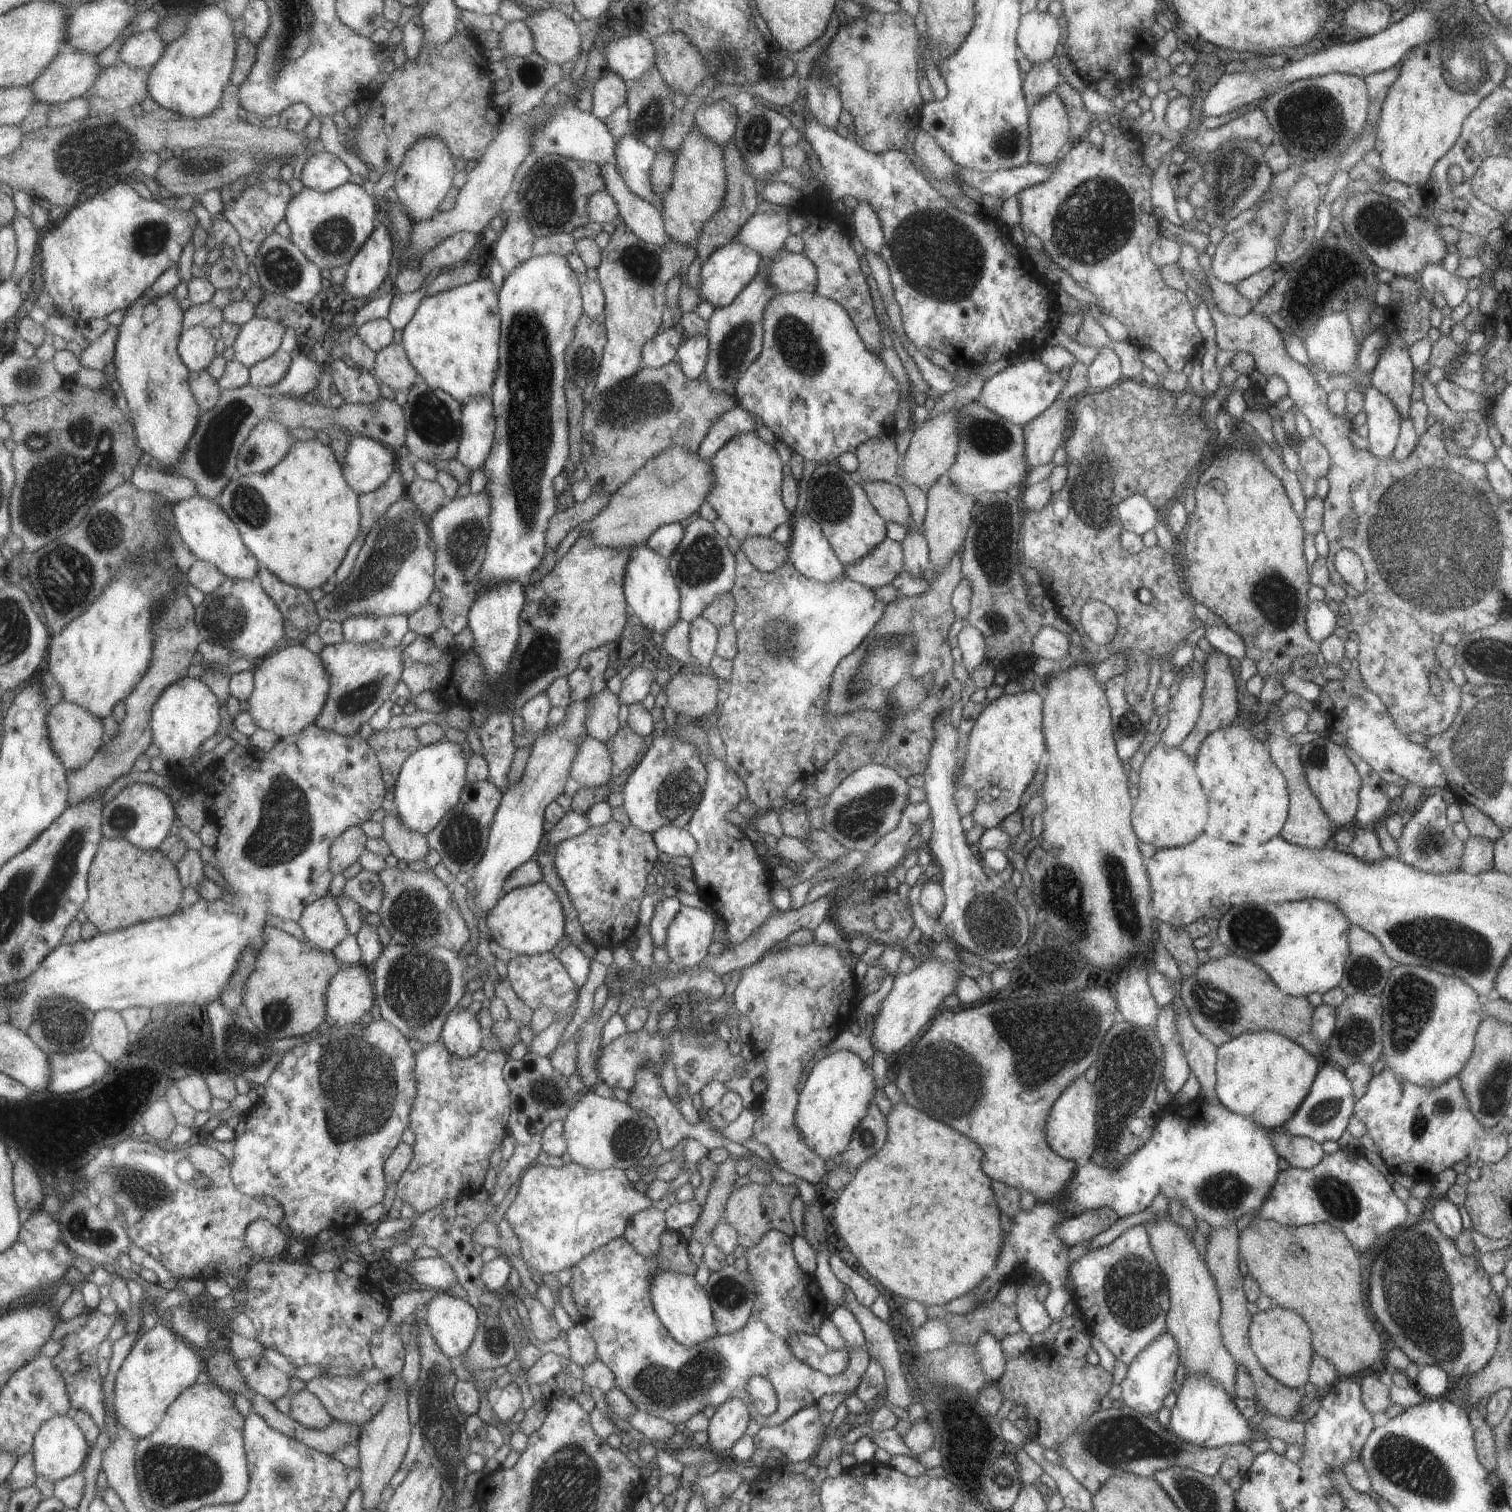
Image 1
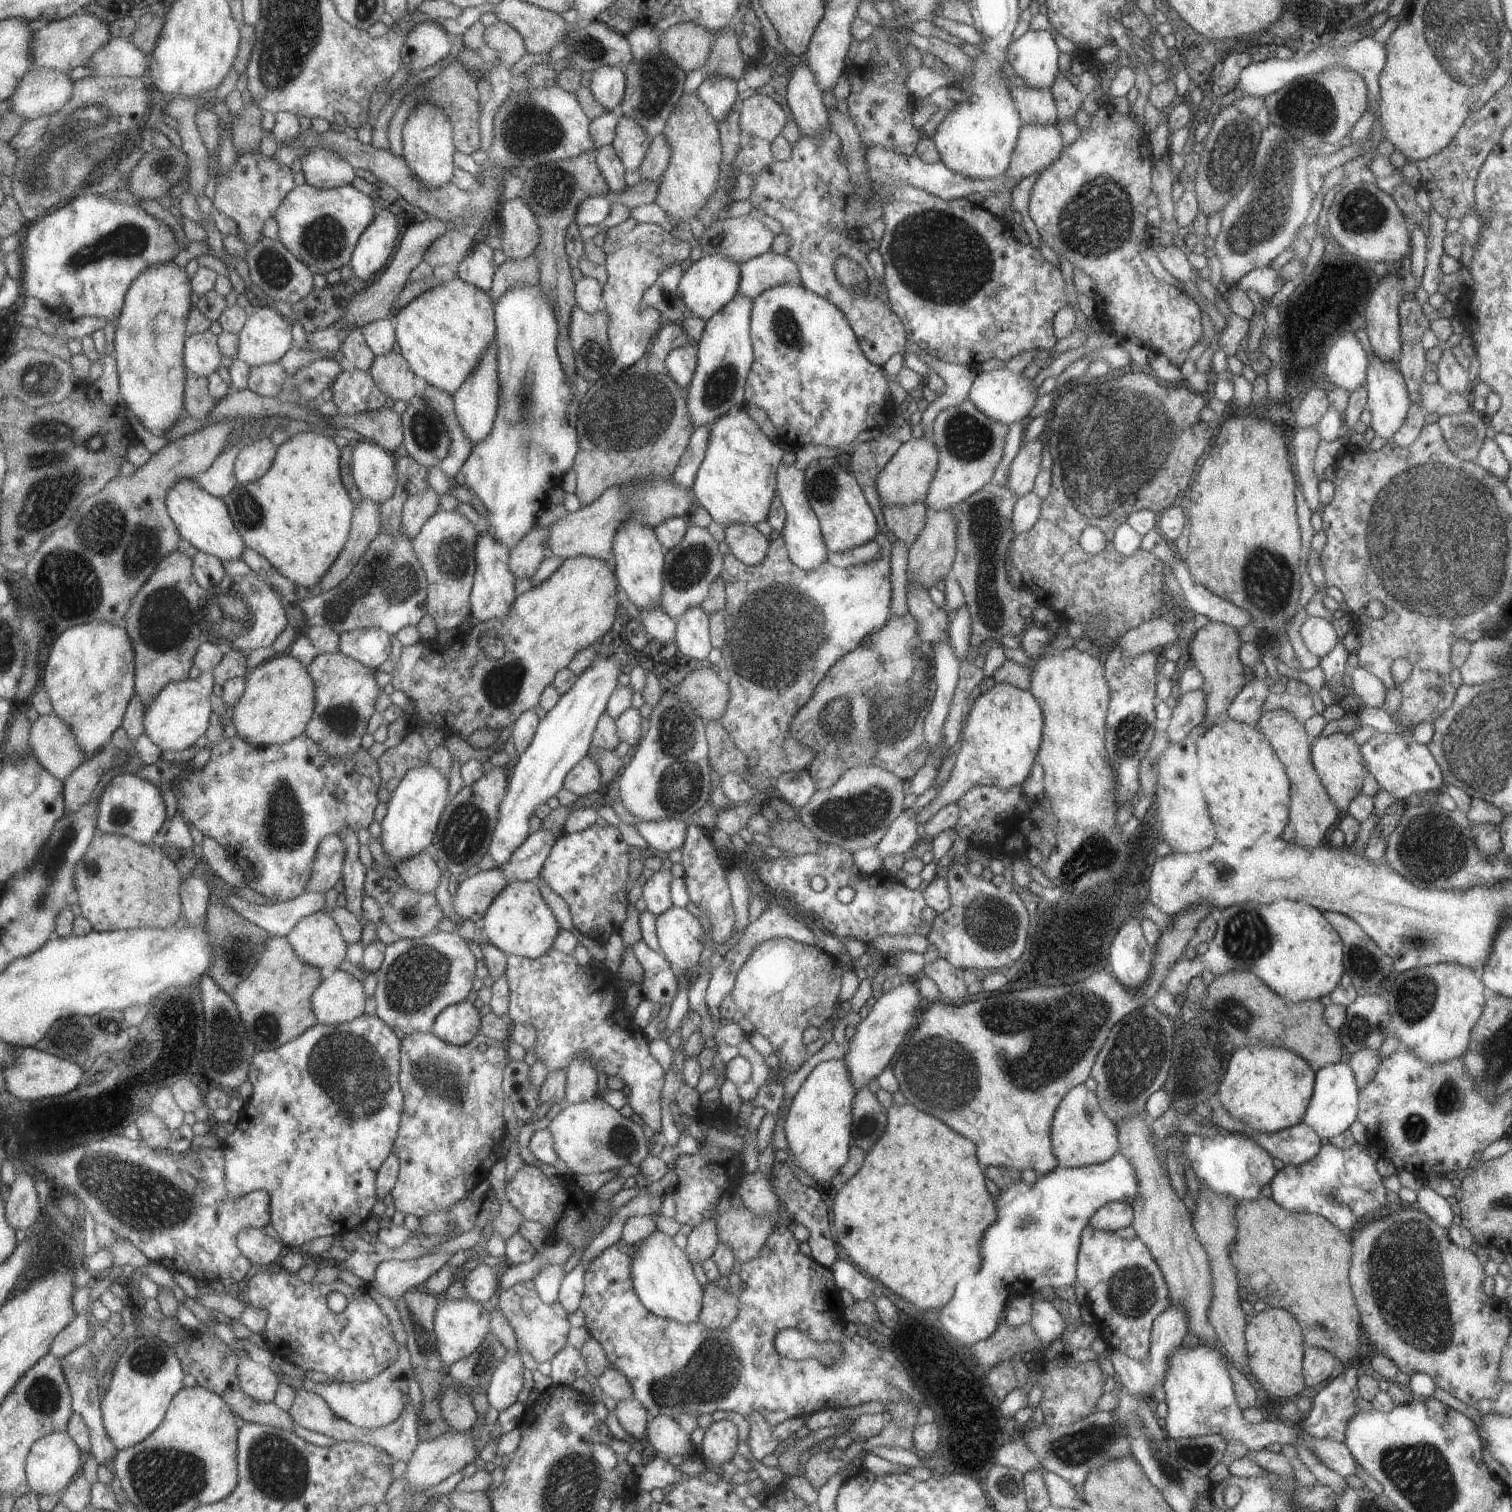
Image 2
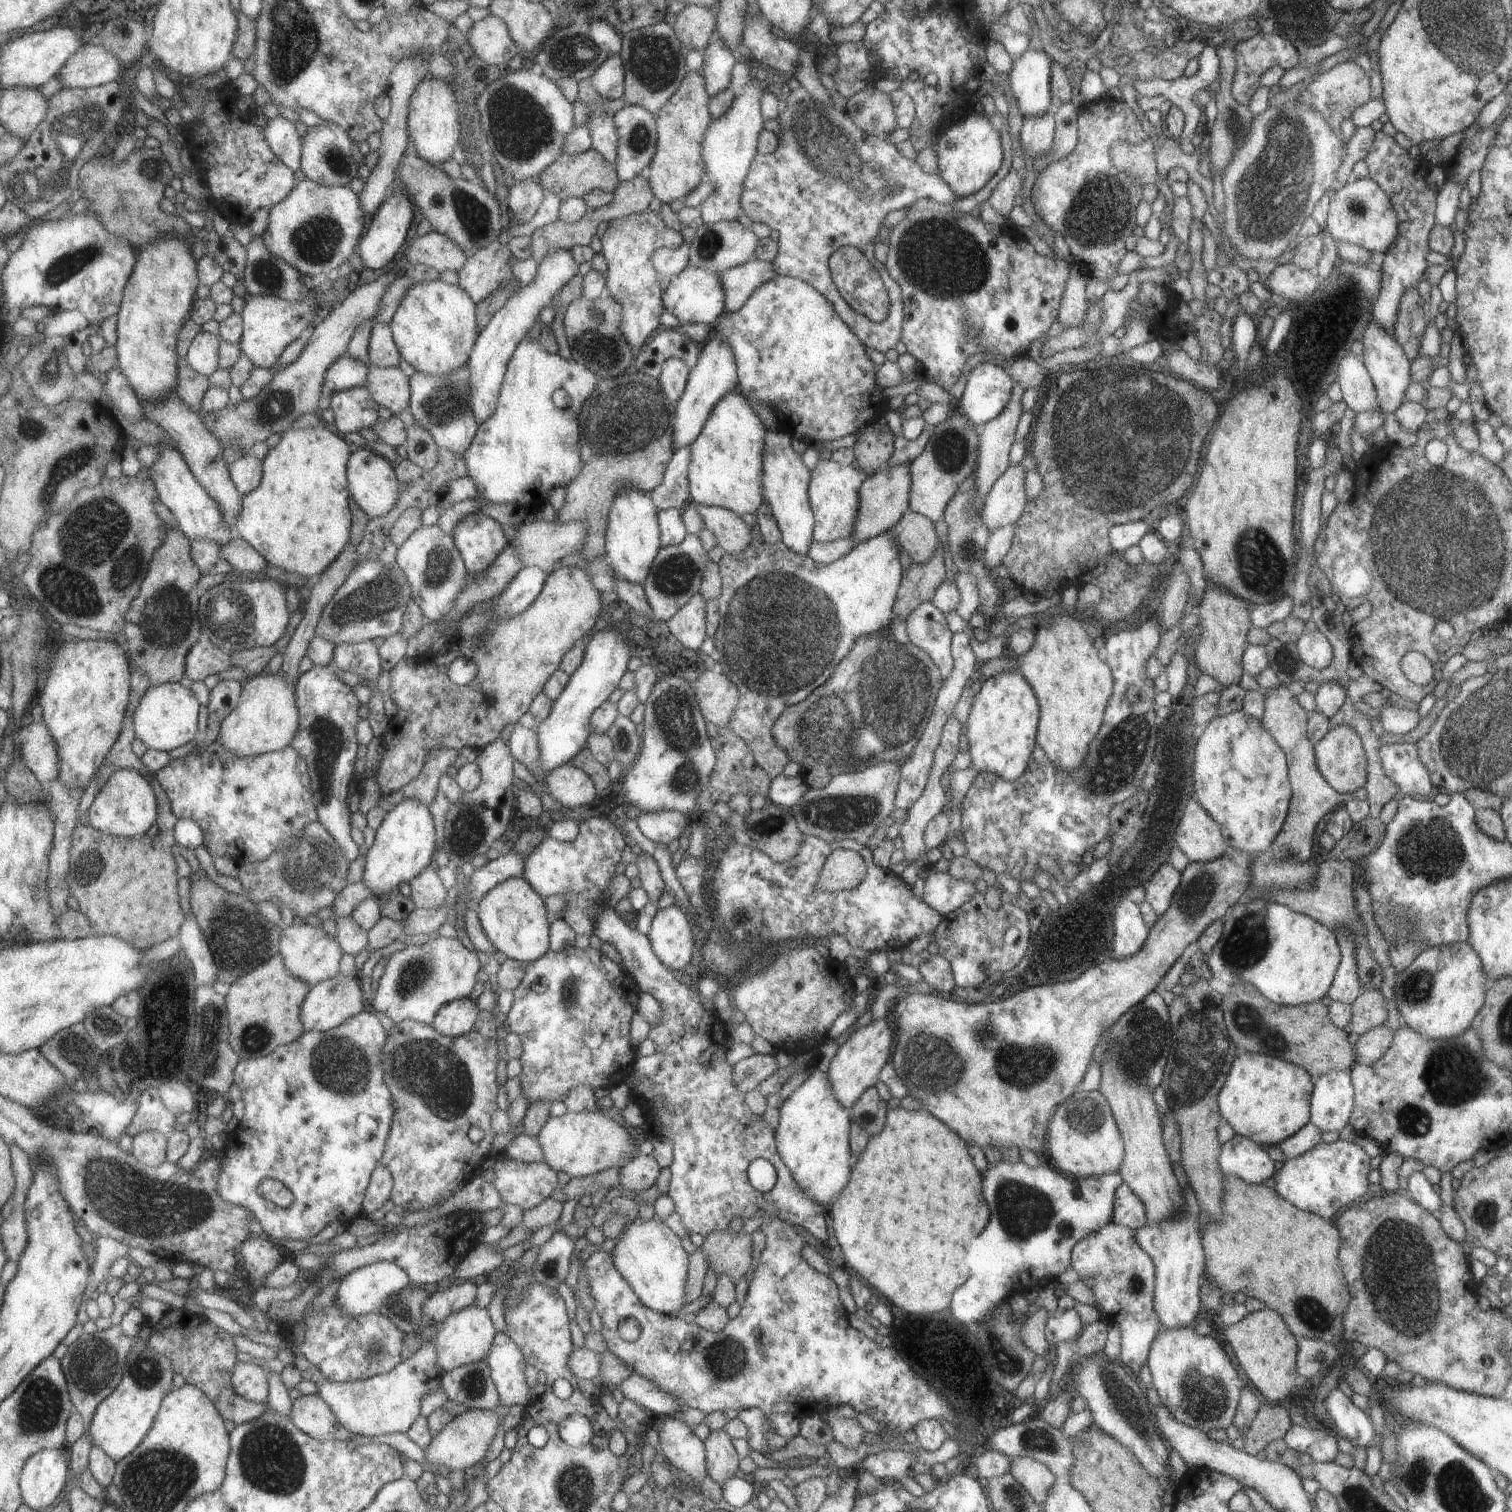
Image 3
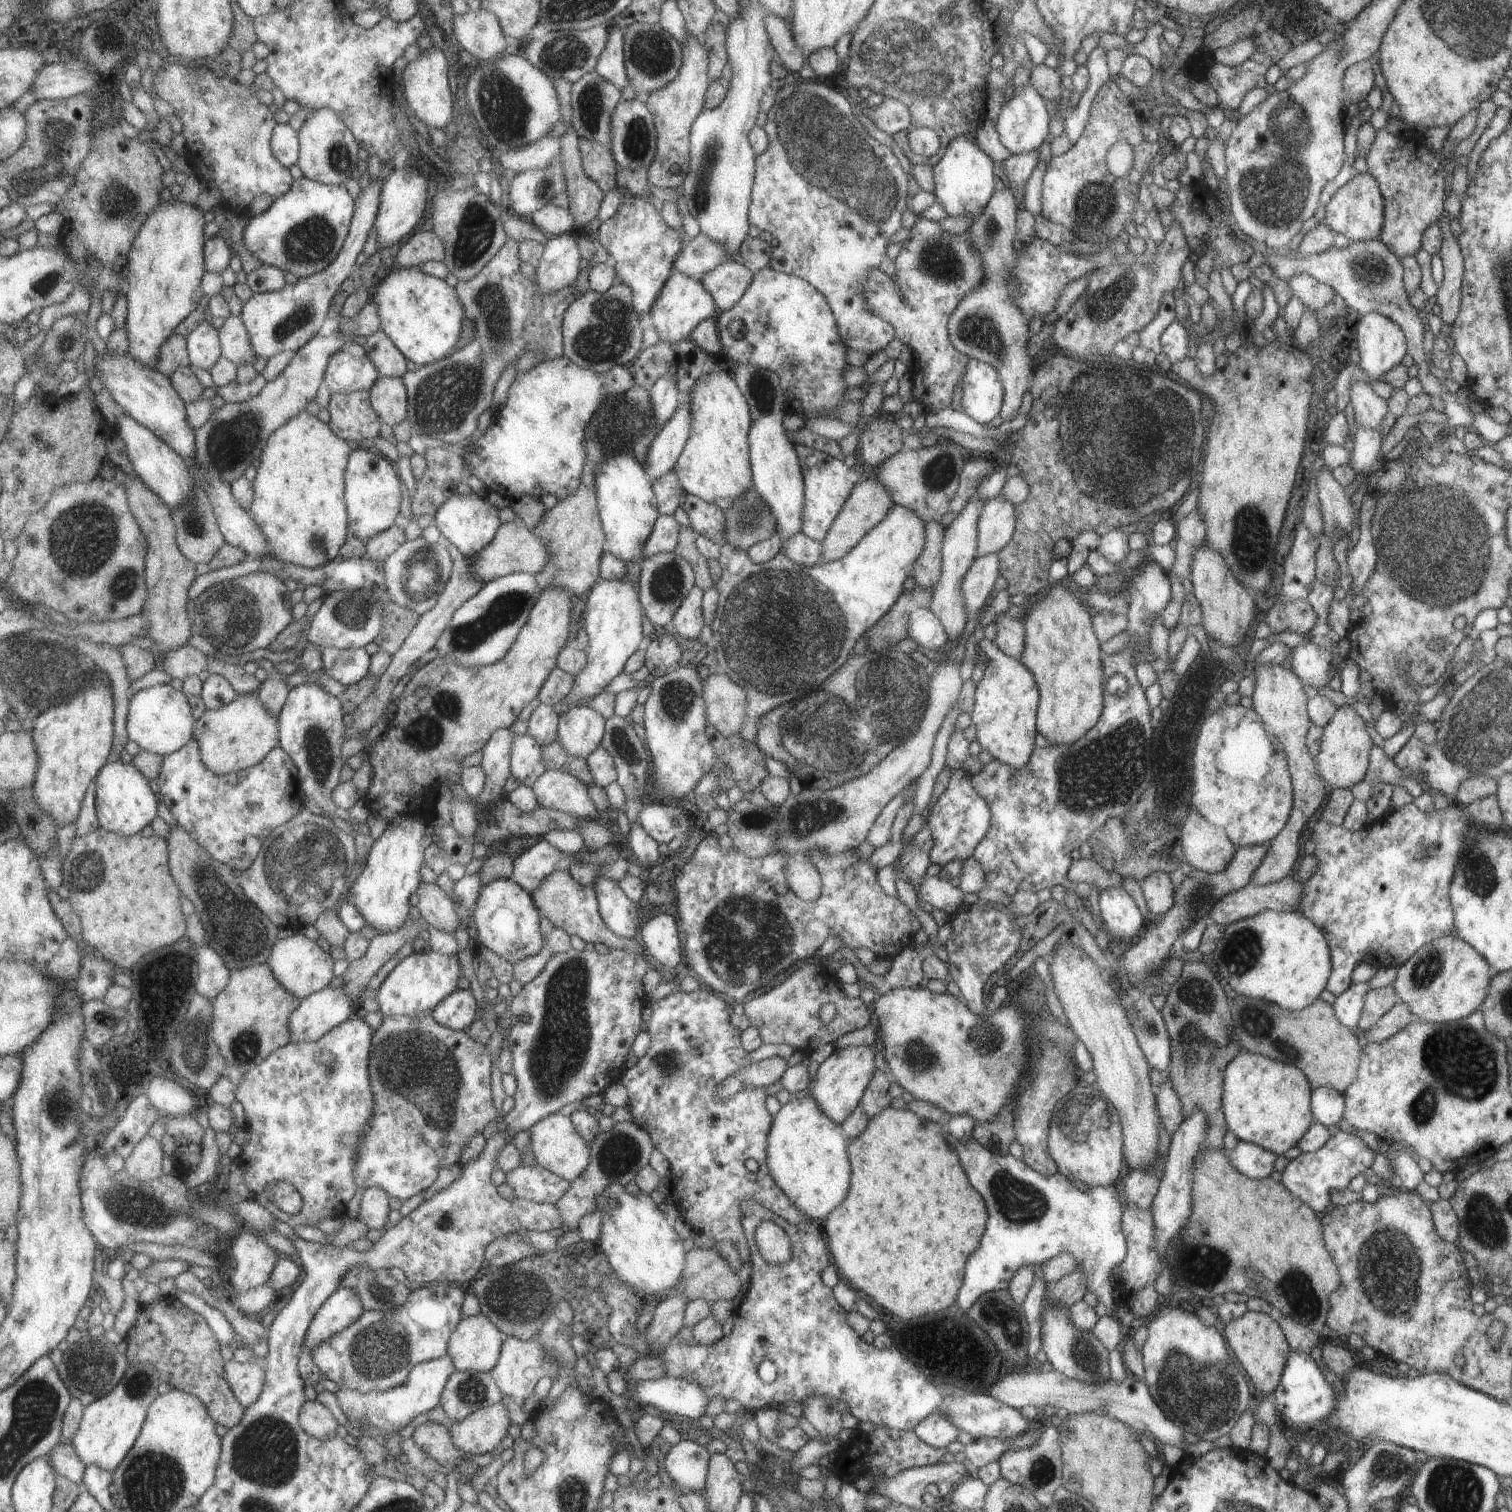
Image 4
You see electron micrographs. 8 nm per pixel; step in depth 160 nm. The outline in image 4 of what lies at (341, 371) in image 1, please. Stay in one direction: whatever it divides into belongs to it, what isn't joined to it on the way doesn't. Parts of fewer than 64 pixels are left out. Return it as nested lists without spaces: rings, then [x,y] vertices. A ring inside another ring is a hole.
[[[370,391],[334,393],[327,410],[329,426],[356,447],[363,438],[381,434],[382,418],[373,406]]]

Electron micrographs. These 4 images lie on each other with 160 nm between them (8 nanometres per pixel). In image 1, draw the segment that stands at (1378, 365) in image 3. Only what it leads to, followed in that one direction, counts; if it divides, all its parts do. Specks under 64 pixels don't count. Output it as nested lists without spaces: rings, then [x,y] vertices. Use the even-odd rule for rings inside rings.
[[[1372,383],[1363,392],[1362,410],[1366,414],[1368,428],[1367,450],[1378,459],[1386,459],[1392,454],[1402,420],[1393,401]]]

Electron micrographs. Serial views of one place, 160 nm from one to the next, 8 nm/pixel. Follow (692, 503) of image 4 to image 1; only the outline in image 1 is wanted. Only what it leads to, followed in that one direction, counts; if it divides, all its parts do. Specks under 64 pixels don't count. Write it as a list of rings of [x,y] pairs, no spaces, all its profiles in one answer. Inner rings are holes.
[[[771,537],[745,538],[740,542],[745,559],[760,572],[773,572],[781,564],[789,563],[789,552],[785,545],[781,545]]]

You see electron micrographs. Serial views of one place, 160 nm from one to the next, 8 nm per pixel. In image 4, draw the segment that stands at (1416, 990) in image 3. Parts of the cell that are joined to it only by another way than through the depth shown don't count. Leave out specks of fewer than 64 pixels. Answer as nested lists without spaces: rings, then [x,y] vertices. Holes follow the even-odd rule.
[[[1454,933],[1423,943],[1401,966],[1396,967],[1392,985],[1398,1001],[1403,1002],[1417,1020],[1446,1023],[1462,1019],[1480,1008],[1489,986],[1489,968],[1485,959]]]

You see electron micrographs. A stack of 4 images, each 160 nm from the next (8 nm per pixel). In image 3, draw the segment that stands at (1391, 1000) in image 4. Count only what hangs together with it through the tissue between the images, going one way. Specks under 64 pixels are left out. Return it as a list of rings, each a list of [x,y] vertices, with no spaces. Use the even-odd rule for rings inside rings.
[[[1362,990],[1350,1005],[1352,1015],[1348,1022],[1347,1032],[1351,1038],[1367,1032],[1373,1026],[1385,1023],[1388,1010],[1378,990]]]

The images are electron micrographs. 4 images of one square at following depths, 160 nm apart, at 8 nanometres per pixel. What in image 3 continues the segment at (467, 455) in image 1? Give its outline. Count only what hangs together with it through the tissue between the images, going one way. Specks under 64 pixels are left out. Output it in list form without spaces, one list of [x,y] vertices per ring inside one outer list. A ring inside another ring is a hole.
[[[557,247],[551,249],[537,264],[535,277],[525,286],[520,286],[497,312],[491,320],[480,330],[480,336],[476,340],[471,358],[471,408],[479,422],[488,419],[495,410],[502,380],[507,363],[527,332],[542,314],[549,310],[550,300],[555,293],[575,274],[578,264],[570,253],[570,249]]]

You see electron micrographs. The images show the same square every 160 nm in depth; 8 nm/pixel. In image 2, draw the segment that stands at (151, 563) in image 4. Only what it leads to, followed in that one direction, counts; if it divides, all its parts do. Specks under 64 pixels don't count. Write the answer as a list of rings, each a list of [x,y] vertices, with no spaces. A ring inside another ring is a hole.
[[[173,552],[171,556],[165,558],[161,562],[156,573],[141,588],[141,592],[137,594],[136,600],[129,610],[125,625],[128,627],[129,636],[133,638],[136,644],[137,652],[137,674],[136,674],[136,694],[143,698],[145,710],[149,710],[149,706],[160,697],[161,692],[174,681],[188,680],[188,672],[196,664],[197,652],[203,643],[205,636],[204,627],[202,625],[201,602],[204,589],[200,586],[194,576],[194,563],[185,552]]]

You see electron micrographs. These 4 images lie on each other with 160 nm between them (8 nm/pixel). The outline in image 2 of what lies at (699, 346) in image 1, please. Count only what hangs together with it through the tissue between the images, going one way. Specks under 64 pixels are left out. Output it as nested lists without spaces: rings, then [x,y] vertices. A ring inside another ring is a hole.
[[[692,342],[671,350],[665,358],[665,373],[679,388],[688,388],[697,366],[697,348]]]

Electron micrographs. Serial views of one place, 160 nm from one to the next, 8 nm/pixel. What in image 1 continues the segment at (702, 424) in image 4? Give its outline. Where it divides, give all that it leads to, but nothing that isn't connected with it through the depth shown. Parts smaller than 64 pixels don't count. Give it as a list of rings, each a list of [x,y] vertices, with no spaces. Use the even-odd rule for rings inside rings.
[[[741,432],[725,442],[709,460],[711,464],[711,490],[705,501],[723,522],[731,536],[740,542],[745,538],[767,538],[782,524],[790,524],[789,514],[781,498],[783,482],[781,460],[769,444],[755,432]]]

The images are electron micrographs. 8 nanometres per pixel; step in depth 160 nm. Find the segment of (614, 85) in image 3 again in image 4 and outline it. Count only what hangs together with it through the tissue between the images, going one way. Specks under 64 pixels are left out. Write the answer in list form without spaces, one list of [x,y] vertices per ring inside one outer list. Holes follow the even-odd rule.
[[[612,24],[607,28],[605,46],[598,56],[594,71],[619,90],[628,84],[628,78],[624,67],[624,40],[623,29]]]

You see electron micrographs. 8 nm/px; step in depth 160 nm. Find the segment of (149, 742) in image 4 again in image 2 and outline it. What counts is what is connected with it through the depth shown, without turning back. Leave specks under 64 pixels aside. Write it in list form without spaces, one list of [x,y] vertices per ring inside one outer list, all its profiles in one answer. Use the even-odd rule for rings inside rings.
[[[201,672],[195,680],[174,681],[157,698],[144,717],[146,734],[162,750],[182,751],[191,747],[197,738],[206,736],[211,728],[209,720],[213,709],[212,698],[215,688],[214,672]]]

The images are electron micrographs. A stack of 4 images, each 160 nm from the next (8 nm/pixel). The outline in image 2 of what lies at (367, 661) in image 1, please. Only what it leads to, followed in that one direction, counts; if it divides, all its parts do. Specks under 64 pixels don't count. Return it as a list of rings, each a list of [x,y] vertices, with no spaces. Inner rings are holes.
[[[343,652],[317,655],[309,670],[317,682],[317,708],[307,734],[319,742],[331,758],[355,756],[361,750],[365,734],[369,732],[369,722],[376,712],[377,697],[383,692],[383,687],[378,686],[375,678],[377,670]]]

